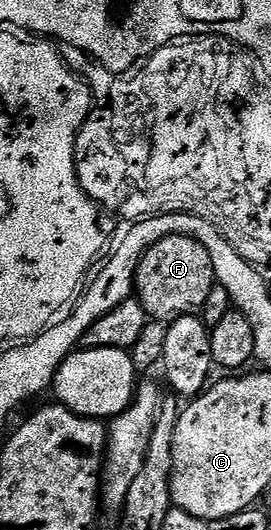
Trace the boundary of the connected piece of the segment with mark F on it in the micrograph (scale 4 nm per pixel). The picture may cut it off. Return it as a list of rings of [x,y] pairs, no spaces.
[[[173,233],[170,237],[159,239],[150,249],[141,256],[137,265],[135,278],[135,297],[141,302],[146,318],[162,323],[173,321],[177,317],[191,317],[200,314],[207,303],[207,295],[211,295],[215,278],[213,276],[213,264],[211,255],[203,243],[199,243],[194,237],[184,237]]]

